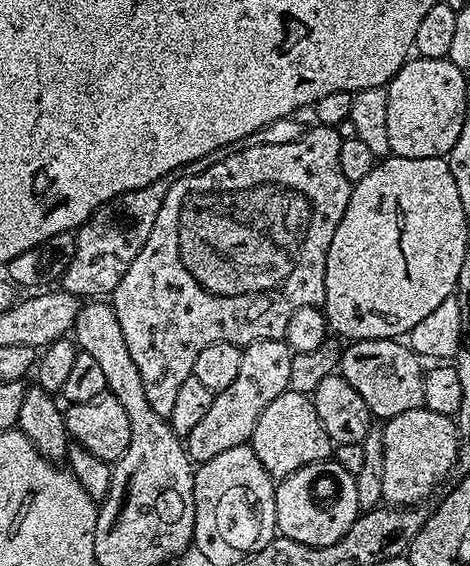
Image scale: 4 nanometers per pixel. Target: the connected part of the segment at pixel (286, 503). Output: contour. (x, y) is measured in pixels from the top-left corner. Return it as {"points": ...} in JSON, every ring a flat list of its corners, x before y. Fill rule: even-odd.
{"points":[[325,461,319,465,299,467,294,473,276,483,276,529,283,538,298,541,311,547,334,545,360,518,356,477,346,473,342,465,335,461],[320,482,332,486,332,499,320,503,316,496,316,486]]}

